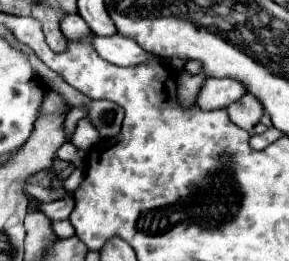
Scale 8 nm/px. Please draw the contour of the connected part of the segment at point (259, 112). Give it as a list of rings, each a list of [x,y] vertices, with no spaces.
[[[244,95],[240,101],[236,101],[228,107],[228,115],[238,127],[250,131],[264,115],[264,107],[260,105],[260,101],[256,101],[256,97]]]

